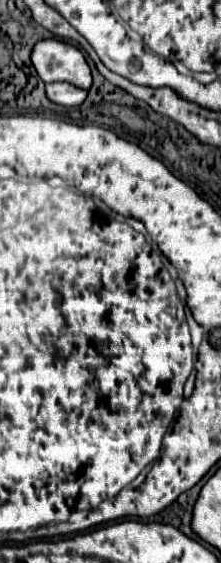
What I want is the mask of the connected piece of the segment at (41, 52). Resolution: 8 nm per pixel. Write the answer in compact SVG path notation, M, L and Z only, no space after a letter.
M44 39L34 45L32 63L44 83L66 81L82 89L90 89L90 65L82 51L56 39Z

